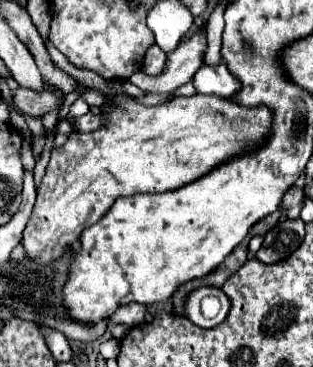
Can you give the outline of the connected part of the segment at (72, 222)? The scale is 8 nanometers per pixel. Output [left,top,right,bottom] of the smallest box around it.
[22,39,270,265]

